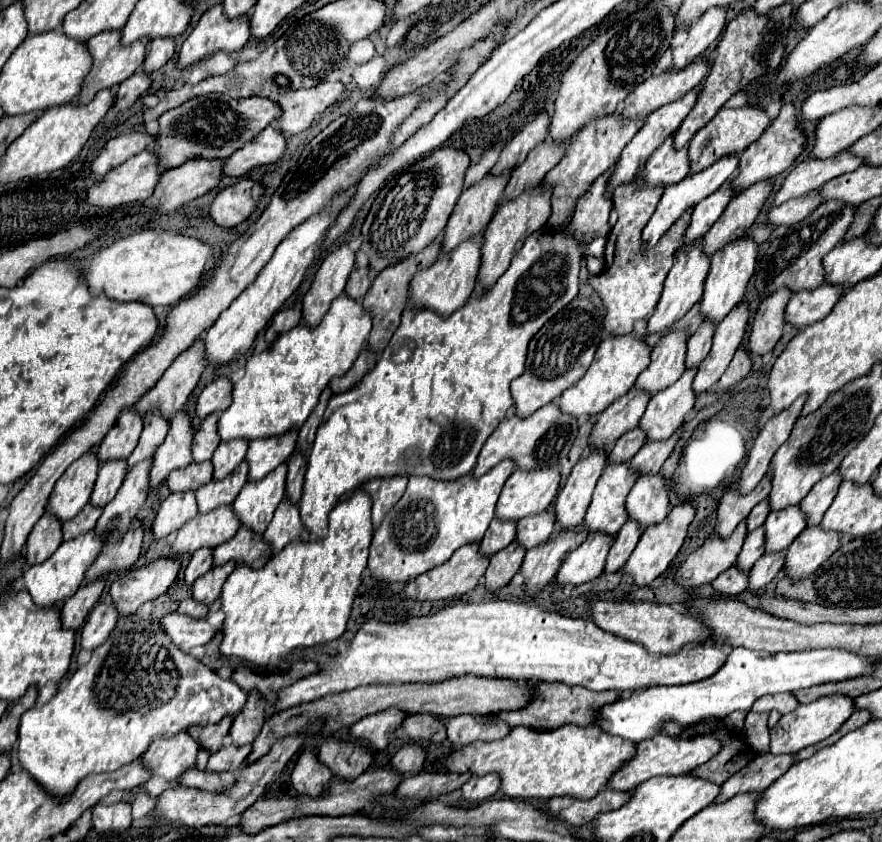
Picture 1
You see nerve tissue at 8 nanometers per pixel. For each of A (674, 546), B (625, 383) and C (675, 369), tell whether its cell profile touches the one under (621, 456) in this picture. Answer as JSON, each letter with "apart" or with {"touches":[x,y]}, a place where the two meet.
{"A":"apart","B":"apart","C":"apart"}

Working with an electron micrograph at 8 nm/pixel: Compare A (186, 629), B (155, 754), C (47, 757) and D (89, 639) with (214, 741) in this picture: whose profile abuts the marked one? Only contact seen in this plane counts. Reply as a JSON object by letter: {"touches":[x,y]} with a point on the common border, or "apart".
{"A":"apart","B":{"touches":[193,738]},"C":{"touches":[210,724]},"D":"apart"}

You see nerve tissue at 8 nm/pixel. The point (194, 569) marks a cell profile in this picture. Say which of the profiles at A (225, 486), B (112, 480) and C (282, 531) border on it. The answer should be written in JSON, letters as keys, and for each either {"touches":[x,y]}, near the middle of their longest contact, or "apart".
{"A":"apart","B":"apart","C":"apart"}

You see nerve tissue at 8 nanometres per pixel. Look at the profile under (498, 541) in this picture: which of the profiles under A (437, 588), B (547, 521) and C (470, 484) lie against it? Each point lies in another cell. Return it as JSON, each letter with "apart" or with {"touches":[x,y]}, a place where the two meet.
{"A":{"touches":[481,551]},"B":{"touches":[516,530]},"C":{"touches":[487,529]}}

